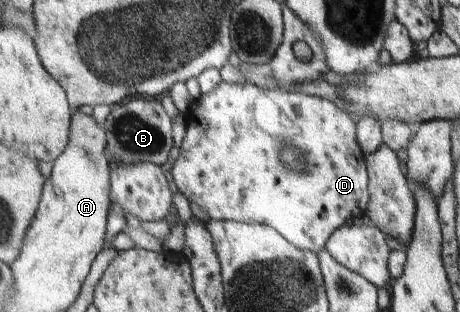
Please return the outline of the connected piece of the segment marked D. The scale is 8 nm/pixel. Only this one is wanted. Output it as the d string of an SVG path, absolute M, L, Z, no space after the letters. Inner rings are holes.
M222 81L218 88L212 92L200 94L197 101L190 109L190 115L187 117L187 133L180 147L179 156L172 168L173 180L178 188L190 202L196 203L202 210L216 220L242 221L245 223L269 224L278 229L290 242L293 242L298 248L311 250L319 253L326 249L330 237L347 222L350 223L354 216L366 214L371 200L369 189L369 167L367 164L367 155L359 142L357 141L357 122L350 114L343 111L334 101L326 97L307 95L298 91L285 89L263 89L253 82L230 84ZM292 144L306 158L304 166L300 169L292 169L281 160L281 150L284 145Z

